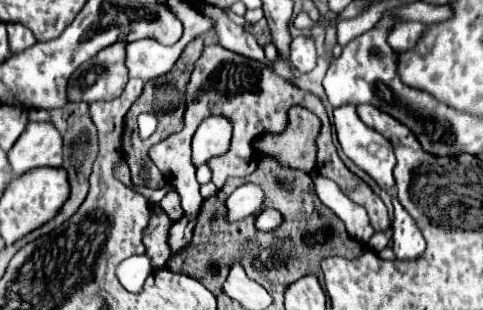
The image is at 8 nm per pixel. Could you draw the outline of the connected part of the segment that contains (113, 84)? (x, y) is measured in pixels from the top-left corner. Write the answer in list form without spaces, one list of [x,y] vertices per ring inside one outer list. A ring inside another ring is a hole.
[[[125,42],[111,44],[85,62],[71,78],[69,100],[95,102],[119,96],[129,80],[125,72],[125,46]]]

